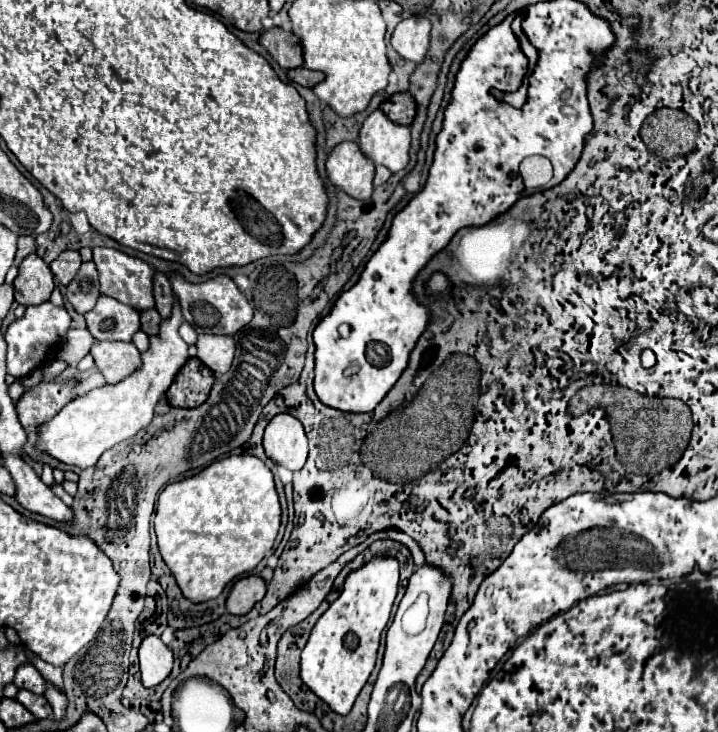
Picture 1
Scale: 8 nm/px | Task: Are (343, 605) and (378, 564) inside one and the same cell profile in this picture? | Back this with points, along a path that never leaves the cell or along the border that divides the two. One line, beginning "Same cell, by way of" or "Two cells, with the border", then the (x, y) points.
Same cell, by way of (353, 590)

